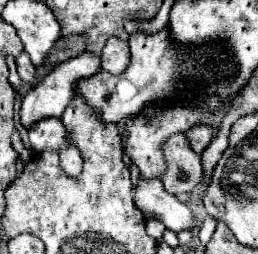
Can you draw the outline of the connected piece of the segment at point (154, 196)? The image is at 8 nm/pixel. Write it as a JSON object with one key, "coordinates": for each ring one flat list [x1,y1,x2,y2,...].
{"coordinates":[[138,176,134,204,146,218,156,218,174,232,190,230,194,226,194,216,190,208,178,202,172,194,168,194,158,178,146,180]]}

